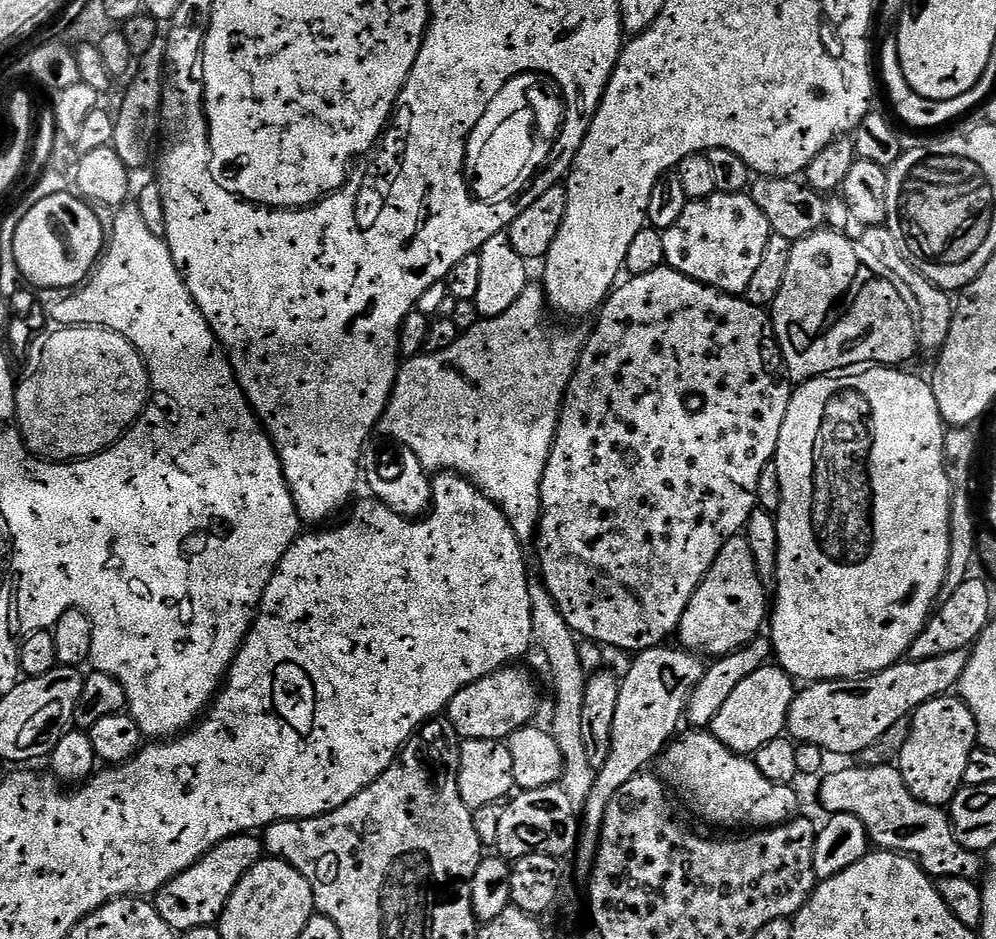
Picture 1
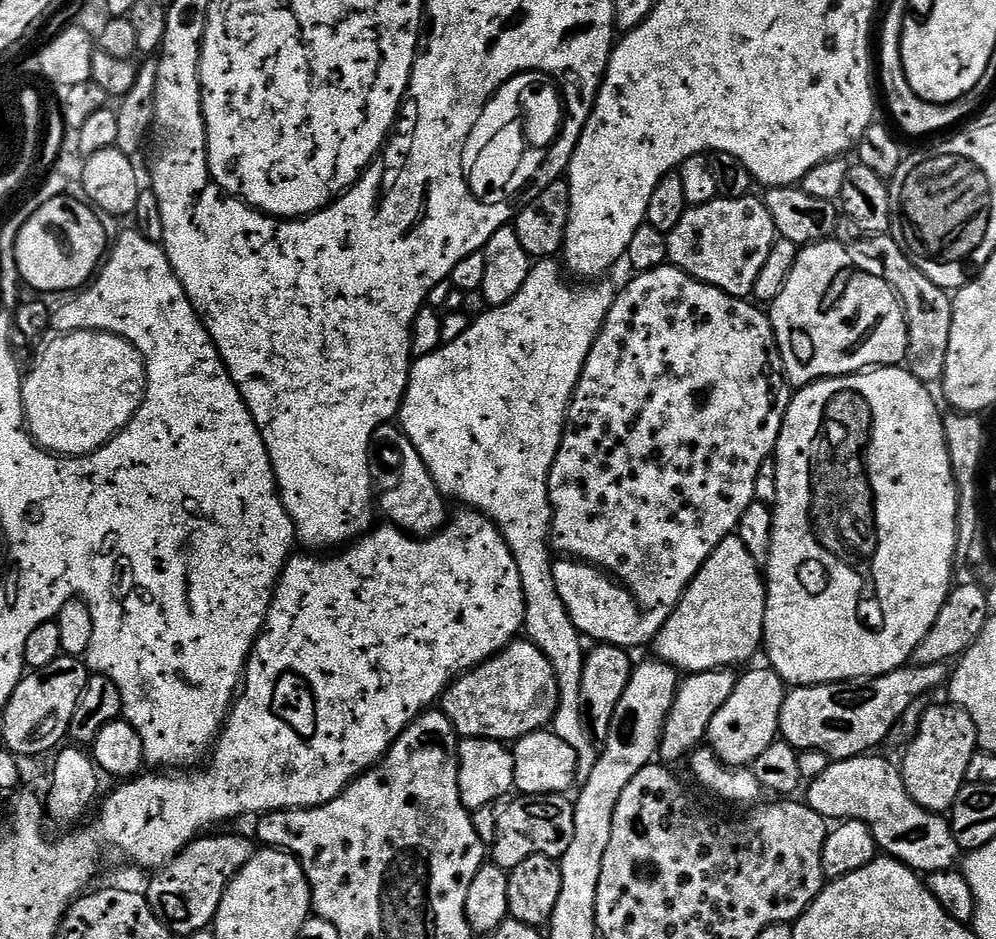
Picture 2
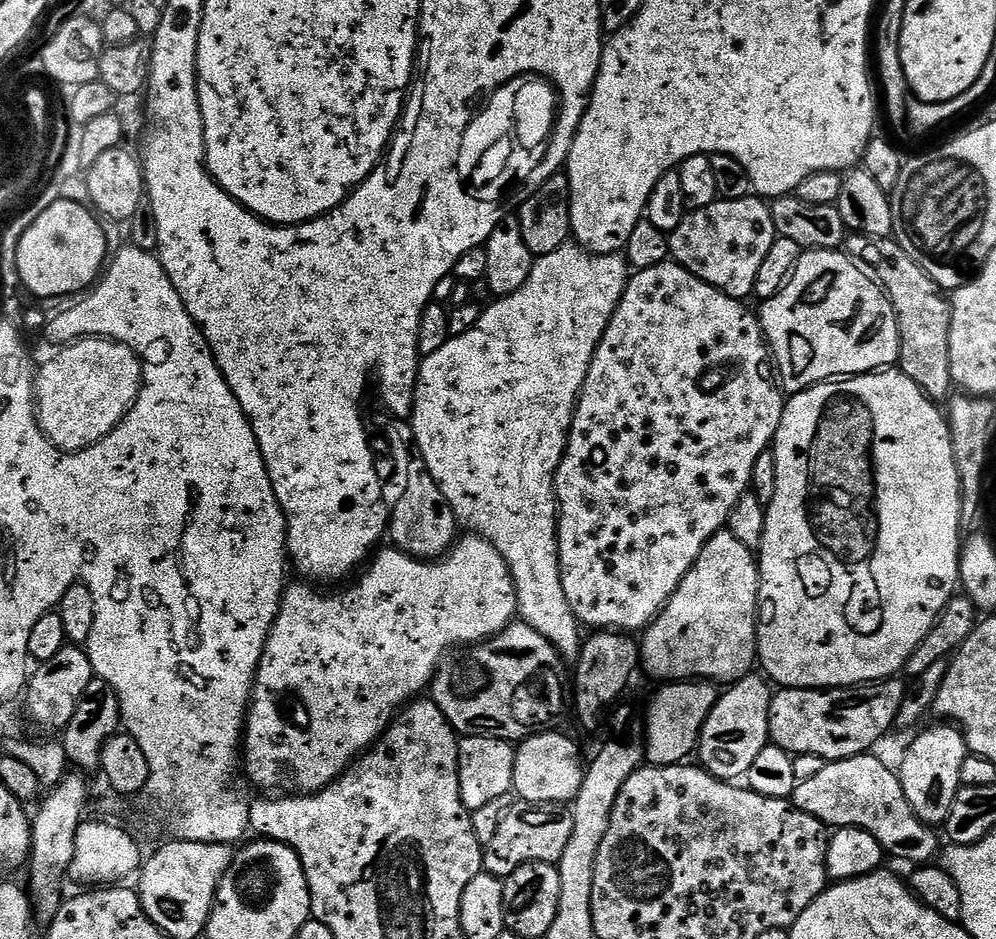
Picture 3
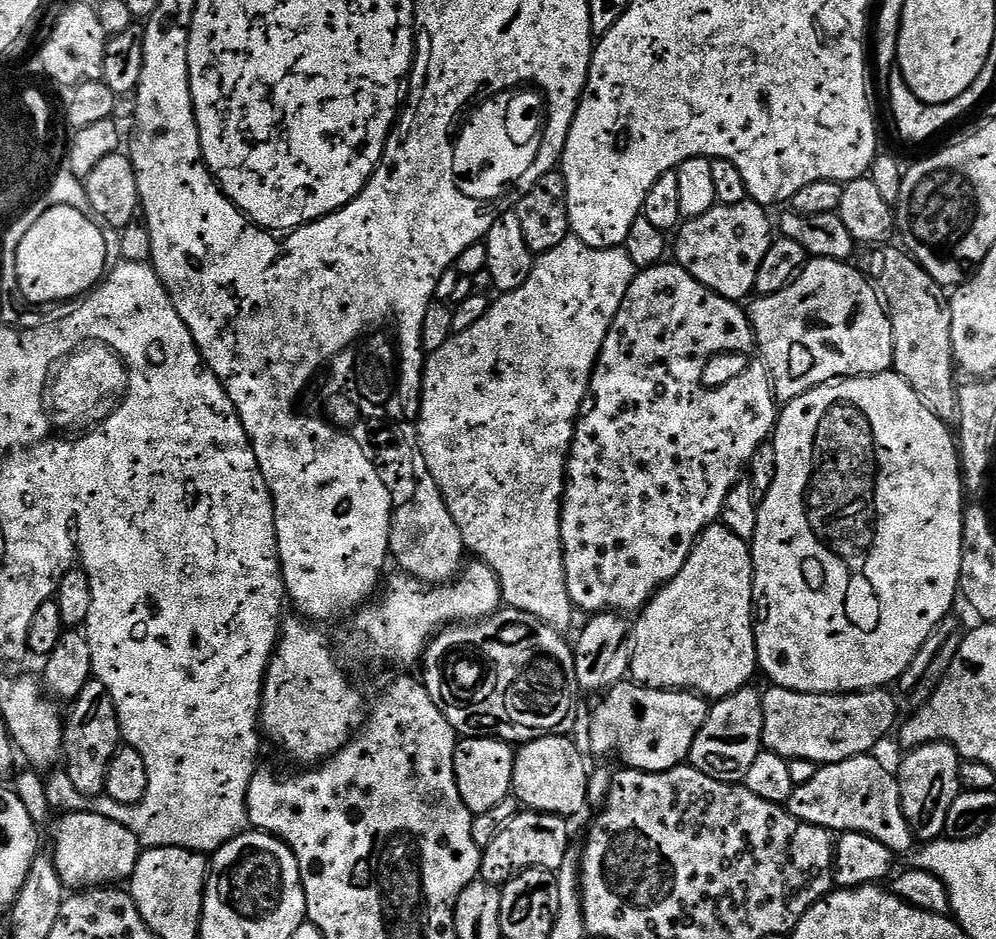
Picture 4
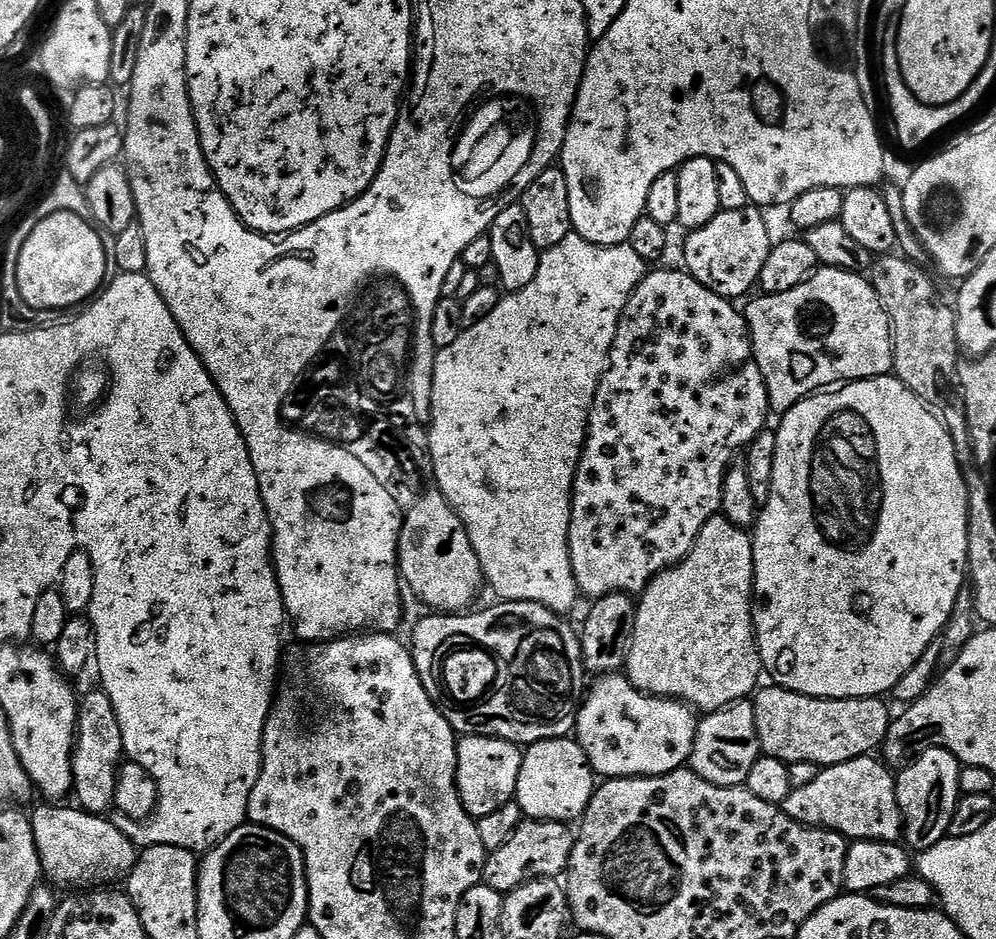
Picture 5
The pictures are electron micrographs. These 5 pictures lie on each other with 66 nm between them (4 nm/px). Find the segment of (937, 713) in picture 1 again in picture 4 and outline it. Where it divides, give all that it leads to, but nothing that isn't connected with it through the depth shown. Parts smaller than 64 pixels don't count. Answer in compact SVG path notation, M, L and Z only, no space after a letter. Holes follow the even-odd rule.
M924 744L913 748L900 764L898 779L900 782L900 801L906 822L910 826L913 837L920 842L939 840L944 836L946 814L950 814L950 806L954 806L954 798L959 796L960 765L958 753L949 744Z

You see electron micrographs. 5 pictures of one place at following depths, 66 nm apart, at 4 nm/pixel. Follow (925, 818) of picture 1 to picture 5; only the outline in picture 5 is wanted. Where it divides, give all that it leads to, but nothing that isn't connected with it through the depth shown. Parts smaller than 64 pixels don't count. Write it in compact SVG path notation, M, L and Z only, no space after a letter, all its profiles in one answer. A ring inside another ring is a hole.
M871 755L859 756L850 762L821 767L814 782L792 789L784 799L784 813L799 824L806 824L810 828L827 828L829 832L838 832L849 841L897 843L902 836L902 821L896 797L896 776L879 759L872 759L876 758Z

